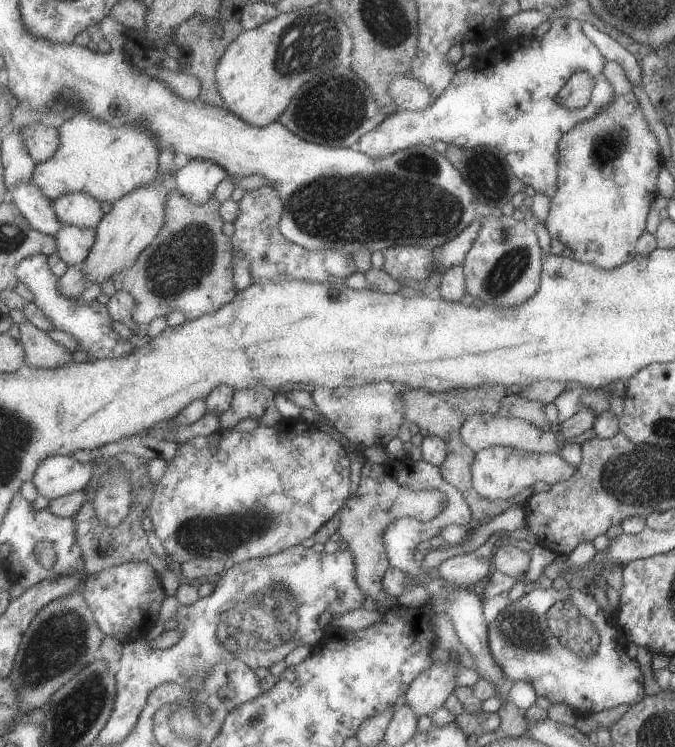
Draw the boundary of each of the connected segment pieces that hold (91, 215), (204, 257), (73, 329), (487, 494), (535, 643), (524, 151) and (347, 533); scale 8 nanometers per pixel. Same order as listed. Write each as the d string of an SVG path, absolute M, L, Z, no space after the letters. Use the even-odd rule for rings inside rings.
M71 192L54 202L61 222L79 228L96 230L106 215L101 208L101 201L85 192Z
M175 188L169 192L165 226L153 244L139 257L137 264L117 272L113 282L119 292L135 298L134 320L149 326L155 318L180 311L189 321L215 314L235 300L234 246L232 237L224 232L226 221L221 216L222 203L212 198L207 204L195 204Z
M35 254L24 258L19 262L15 274L21 283L27 284L31 292L35 294L35 305L45 314L54 328L74 336L79 342L79 348L88 352L89 360L125 358L135 352L136 346L133 346L126 338L122 338L117 330L113 330L113 318L107 304L99 304L96 301L85 304L85 302L79 302L77 298L69 298L61 294L60 278L53 274L49 258L45 254Z
M493 446L481 449L476 452L476 460L473 461L471 467L472 472L472 486L481 498L487 500L509 500L517 495L523 488L530 488L537 482L545 482L545 484L552 485L555 482L561 482L569 478L576 468L569 466L563 458L555 454L537 454L535 452L523 452L523 450L516 450L511 446Z
M553 587L537 588L529 593L521 595L515 602L509 602L496 616L487 624L487 648L491 658L495 660L497 668L503 672L503 678L510 682L529 682L533 686L535 696L547 698L551 704L563 704L573 711L577 716L587 716L600 710L609 710L618 704L633 705L644 697L643 676L639 664L635 659L629 659L625 655L627 641L623 633L612 622L605 618L599 604L593 595L585 595L576 589L567 587L565 590L555 590ZM569 600L577 606L579 612L595 626L599 640L595 654L587 659L575 660L575 653L565 648L550 632L545 618L547 608L555 602Z
M556 17L551 20L549 30L541 38L520 37L504 40L495 49L484 55L475 55L471 64L463 70L454 72L445 90L427 106L425 110L399 111L388 116L375 130L368 132L352 149L363 152L371 158L385 158L400 150L415 145L432 146L437 140L452 144L457 148L468 149L479 145L500 148L511 172L531 186L535 193L551 198L557 190L557 159L559 156L559 138L575 124L597 116L605 106L613 102L615 92L603 76L605 58L601 56L595 44L583 34L580 22L575 19ZM586 71L593 78L593 90L589 102L580 109L568 109L555 102L555 94L575 72Z
M364 463L358 489L351 494L337 514L340 520L338 531L355 556L356 579L367 596L373 598L380 613L386 614L399 605L396 597L389 596L383 586L383 576L388 574L390 560L385 546L385 532L396 520L413 517L428 521L446 509L448 496L439 490L414 491L400 484L399 477L390 474L388 464Z

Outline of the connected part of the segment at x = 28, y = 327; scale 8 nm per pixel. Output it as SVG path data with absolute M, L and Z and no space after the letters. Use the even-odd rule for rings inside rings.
M28 321L19 323L19 326L22 332L21 342L27 352L27 365L59 368L73 363L73 352L52 340L47 331L40 330Z

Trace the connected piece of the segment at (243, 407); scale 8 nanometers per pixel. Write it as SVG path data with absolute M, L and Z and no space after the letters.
M265 385L249 390L236 389L231 408L220 418L223 430L235 429L242 420L252 418L260 425L279 426L285 418L276 405L277 391Z

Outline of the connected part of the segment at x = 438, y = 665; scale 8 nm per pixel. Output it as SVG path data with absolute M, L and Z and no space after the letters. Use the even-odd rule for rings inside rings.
M448 658L447 662L437 661L433 666L429 666L429 670L419 674L417 678L413 678L413 684L406 694L406 705L413 708L415 716L430 716L437 708L444 706L445 699L455 689L455 662Z

